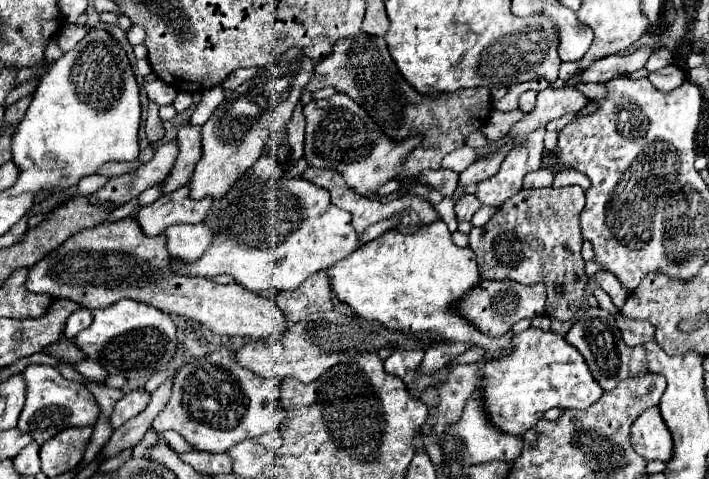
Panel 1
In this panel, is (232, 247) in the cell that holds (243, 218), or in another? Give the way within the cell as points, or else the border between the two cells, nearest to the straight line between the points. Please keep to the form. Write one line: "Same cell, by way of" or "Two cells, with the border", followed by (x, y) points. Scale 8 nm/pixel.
Same cell, by way of (234, 232)

